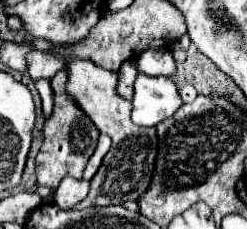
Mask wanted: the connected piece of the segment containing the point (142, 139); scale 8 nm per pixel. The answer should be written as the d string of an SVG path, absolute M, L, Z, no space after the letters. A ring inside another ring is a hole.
M68 61L68 83L66 91L72 99L84 109L84 113L94 121L100 133L112 139L112 149L102 159L98 173L90 181L90 193L82 201L82 207L96 207L96 205L124 205L126 201L136 201L146 193L150 185L150 177L154 175L154 161L158 155L158 135L156 129L138 127L130 119L130 101L118 97L118 77L114 71L102 69L92 61Z

